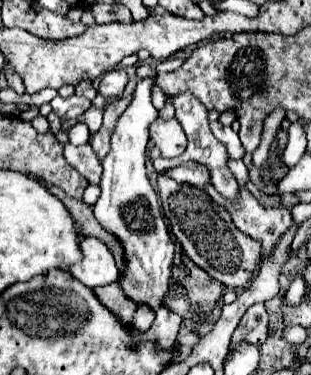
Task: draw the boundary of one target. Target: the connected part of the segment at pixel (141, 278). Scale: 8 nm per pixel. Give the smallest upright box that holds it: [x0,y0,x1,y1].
[94,80,174,310]

